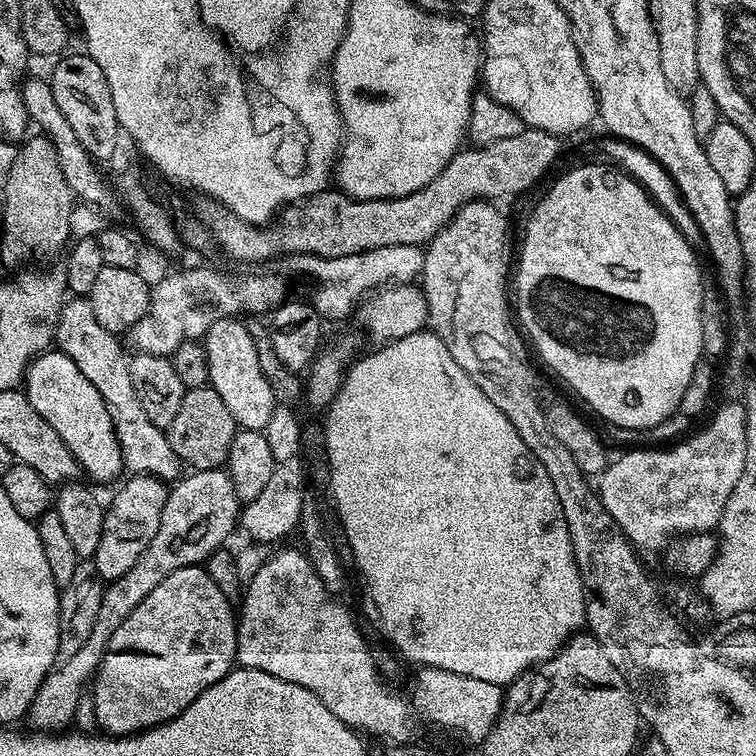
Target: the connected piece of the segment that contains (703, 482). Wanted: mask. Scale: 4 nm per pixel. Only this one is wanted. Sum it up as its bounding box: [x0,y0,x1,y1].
[598,402,746,549]

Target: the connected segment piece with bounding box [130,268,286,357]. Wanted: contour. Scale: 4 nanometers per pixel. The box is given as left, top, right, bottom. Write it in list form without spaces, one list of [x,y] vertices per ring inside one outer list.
[[[188,268],[185,272],[172,272],[161,278],[157,284],[153,283],[148,297],[148,313],[141,320],[136,321],[130,329],[133,349],[149,352],[155,356],[171,357],[178,346],[187,340],[200,340],[208,333],[208,327],[221,316],[239,317],[240,312],[271,313],[277,304],[284,303],[286,293],[284,284],[276,276],[271,276],[264,270],[248,270],[245,276],[227,276],[224,272],[215,272],[212,268]]]

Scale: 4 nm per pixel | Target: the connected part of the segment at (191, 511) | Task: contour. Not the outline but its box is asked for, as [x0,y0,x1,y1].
[26,467,242,734]

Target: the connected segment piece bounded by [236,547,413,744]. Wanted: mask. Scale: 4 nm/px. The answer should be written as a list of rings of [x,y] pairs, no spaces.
[[[299,547],[276,552],[273,556],[271,553],[254,578],[246,582],[243,596],[244,601],[238,604],[236,622],[236,664],[239,667],[266,670],[266,674],[274,674],[274,678],[294,682],[294,686],[306,686],[306,690],[317,696],[334,718],[357,733],[369,732],[380,739],[377,741],[394,744],[406,744],[413,739],[412,708],[407,698],[399,696],[376,673],[376,660],[355,618],[348,613],[347,606],[339,604],[337,597],[328,591]]]

